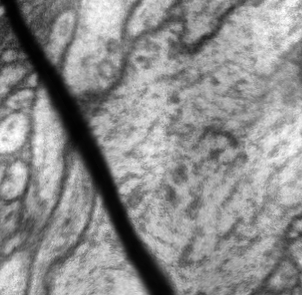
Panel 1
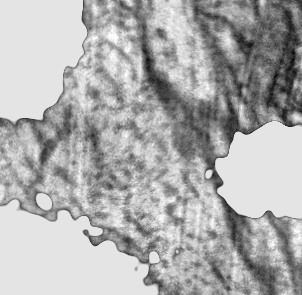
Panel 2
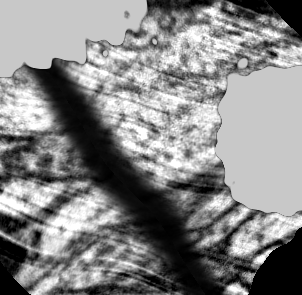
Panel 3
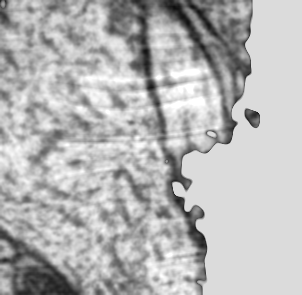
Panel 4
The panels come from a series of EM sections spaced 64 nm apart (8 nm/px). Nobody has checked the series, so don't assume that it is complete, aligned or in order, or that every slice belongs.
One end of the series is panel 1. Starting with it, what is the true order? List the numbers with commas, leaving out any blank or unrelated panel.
1, 2, 3, 4

